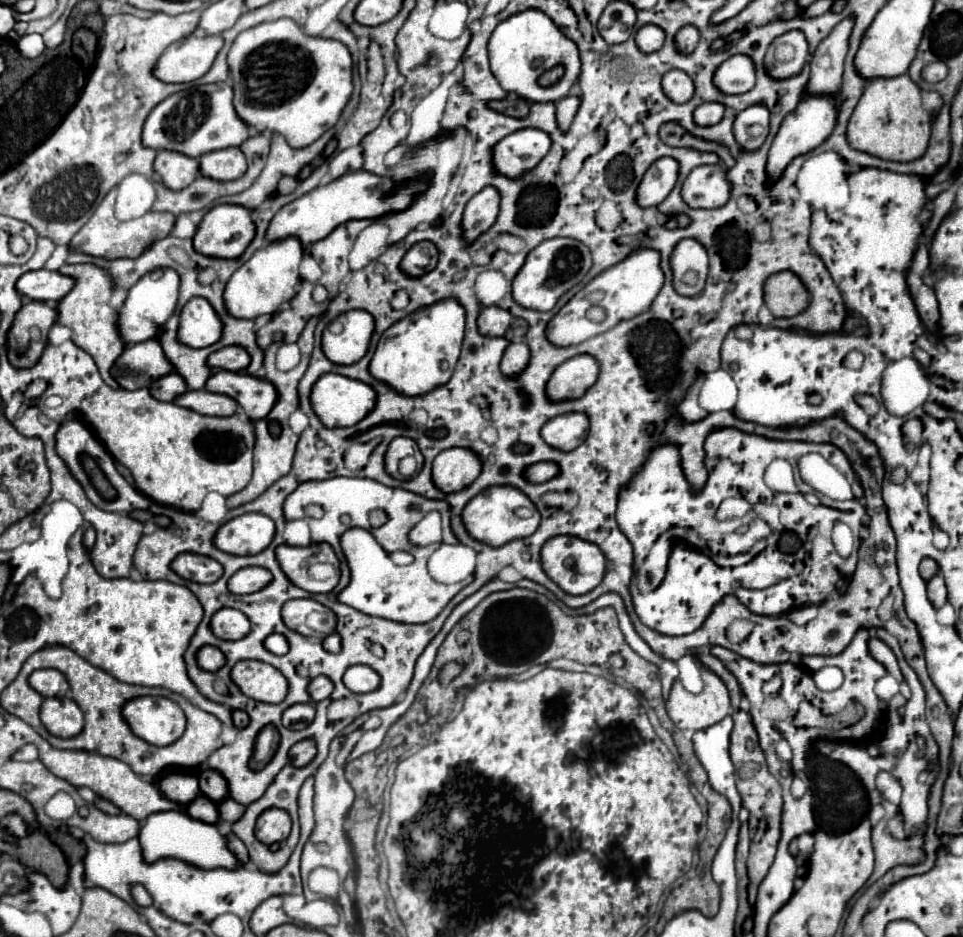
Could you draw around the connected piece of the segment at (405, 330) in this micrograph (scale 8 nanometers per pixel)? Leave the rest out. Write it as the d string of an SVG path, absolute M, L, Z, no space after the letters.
M441 299L421 307L383 333L369 369L375 379L389 383L401 395L425 395L451 379L459 359L463 331L465 309L457 299Z

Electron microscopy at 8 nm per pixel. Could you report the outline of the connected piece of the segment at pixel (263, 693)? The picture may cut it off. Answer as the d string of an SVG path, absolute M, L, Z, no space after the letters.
M239 661L231 671L231 679L247 697L263 703L281 703L289 691L283 673L263 661Z

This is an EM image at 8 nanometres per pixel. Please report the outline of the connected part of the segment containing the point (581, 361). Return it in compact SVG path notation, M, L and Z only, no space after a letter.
M577 355L567 359L549 379L549 399L577 399L599 375L599 363L591 355Z

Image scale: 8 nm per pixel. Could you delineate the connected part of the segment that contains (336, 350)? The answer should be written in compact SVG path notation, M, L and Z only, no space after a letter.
M361 309L341 313L323 331L323 351L333 363L357 363L367 353L373 331L375 321L371 313Z

